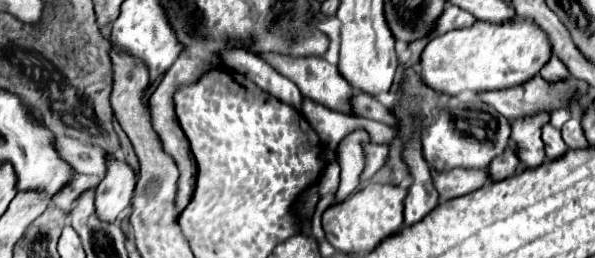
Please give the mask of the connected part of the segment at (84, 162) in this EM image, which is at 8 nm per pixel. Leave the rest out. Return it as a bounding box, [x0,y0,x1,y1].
[52,136,104,178]

